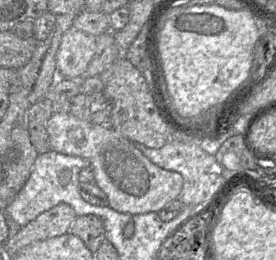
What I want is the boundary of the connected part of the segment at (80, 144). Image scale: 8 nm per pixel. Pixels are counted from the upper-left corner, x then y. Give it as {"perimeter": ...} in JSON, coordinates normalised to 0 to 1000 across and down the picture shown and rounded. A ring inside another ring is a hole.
{"perimeter":[[[203,427],[170,473],[185,577],[221,592],[315,612],[344,704],[391,762],[391,792],[467,823],[576,815],[638,769],[663,719],[652,665],[612,658],[551,627],[493,562],[399,481],[337,477],[250,435]]]}

